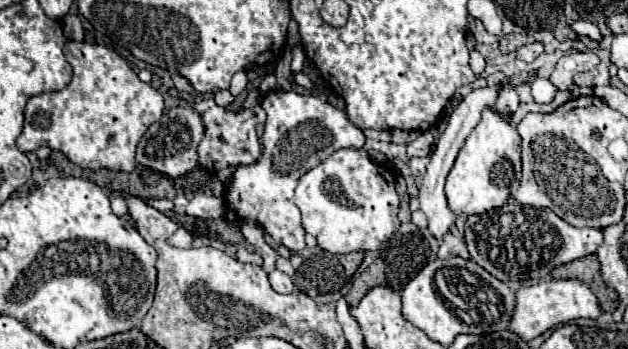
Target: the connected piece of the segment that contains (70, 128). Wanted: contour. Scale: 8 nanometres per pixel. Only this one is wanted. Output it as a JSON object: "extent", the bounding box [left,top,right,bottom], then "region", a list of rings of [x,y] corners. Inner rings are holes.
{"extent":[16,42,164,172],"region":[[[66,42],[64,56],[72,66],[72,80],[64,90],[58,92],[42,92],[28,100],[24,110],[24,130],[16,140],[16,146],[22,152],[34,152],[40,146],[50,146],[52,150],[64,152],[74,164],[90,170],[110,168],[132,172],[136,168],[134,152],[148,130],[150,124],[158,122],[164,112],[164,98],[150,84],[138,80],[136,72],[128,66],[128,62],[110,48],[92,46],[86,42]]]}

